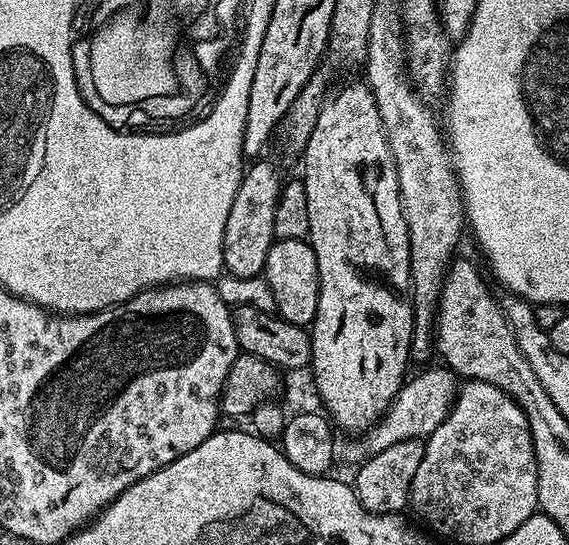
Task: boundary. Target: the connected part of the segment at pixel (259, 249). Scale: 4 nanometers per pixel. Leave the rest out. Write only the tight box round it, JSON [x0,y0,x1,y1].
[223,159,283,279]

